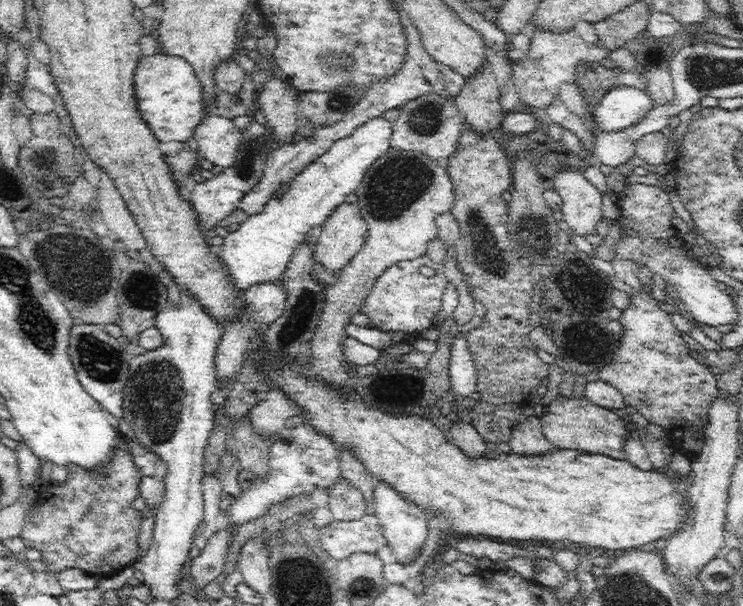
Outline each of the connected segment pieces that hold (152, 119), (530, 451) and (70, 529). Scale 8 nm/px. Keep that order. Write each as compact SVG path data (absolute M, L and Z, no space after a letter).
M164 52L142 56L134 74L134 94L142 117L158 142L177 140L186 143L207 115L204 111L202 85L192 66L178 56L169 56Z
M526 417L526 421L514 426L509 445L513 453L532 457L554 452L556 447L544 437L538 417Z
M118 436L110 462L98 466L98 470L87 472L76 466L67 466L69 474L65 484L60 486L60 484L45 483L38 488L36 500L26 513L19 538L27 549L35 549L42 553L41 560L49 571L57 574L65 568L78 567L102 578L126 566L131 566L140 558L138 535L140 525L144 523L144 514L132 507L132 501L139 497L143 475L127 450L125 440L123 436Z

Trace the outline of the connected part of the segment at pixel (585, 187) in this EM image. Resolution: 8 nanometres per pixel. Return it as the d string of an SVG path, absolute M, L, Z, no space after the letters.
M567 168L556 171L553 178L554 187L560 193L563 202L559 215L562 216L563 223L566 223L580 237L596 233L596 224L603 218L603 193L592 185L582 173L583 171Z

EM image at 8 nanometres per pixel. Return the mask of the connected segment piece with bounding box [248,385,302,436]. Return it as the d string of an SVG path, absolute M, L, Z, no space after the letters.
M275 385L267 391L266 399L263 402L259 401L248 412L253 430L263 436L285 432L286 420L300 417L301 414L302 408L285 396Z

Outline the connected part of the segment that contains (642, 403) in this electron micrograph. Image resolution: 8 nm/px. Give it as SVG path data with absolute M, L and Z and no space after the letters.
M641 288L632 296L628 294L628 299L630 304L619 318L623 326L620 346L597 375L622 393L625 406L636 408L648 423L662 426L676 452L693 460L705 442L703 427L709 402L718 395L717 377L710 373L708 365L693 356L668 312L658 307L650 290Z

